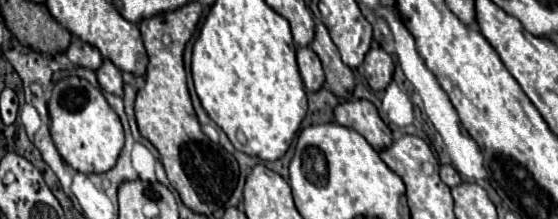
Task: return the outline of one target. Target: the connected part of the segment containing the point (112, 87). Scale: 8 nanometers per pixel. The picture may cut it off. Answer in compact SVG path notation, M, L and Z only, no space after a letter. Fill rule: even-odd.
M103 60L101 68L97 70L97 80L105 92L111 92L115 96L123 96L121 70L111 60Z

